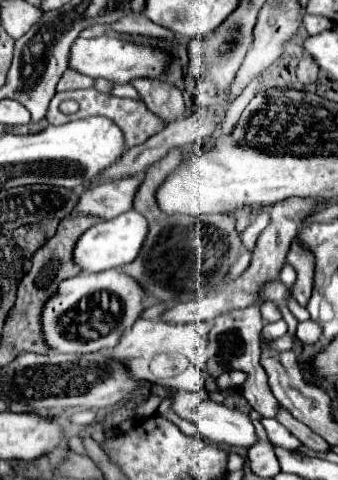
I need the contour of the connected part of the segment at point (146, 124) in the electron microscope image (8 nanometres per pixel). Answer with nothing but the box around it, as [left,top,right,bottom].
[47,88,165,146]

